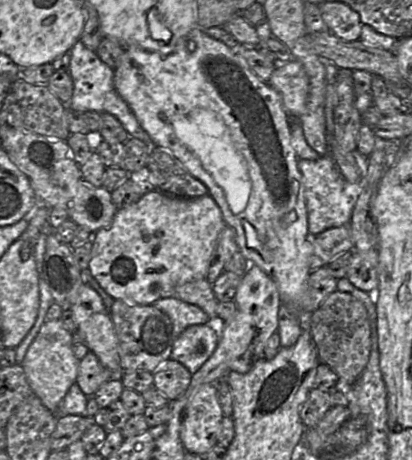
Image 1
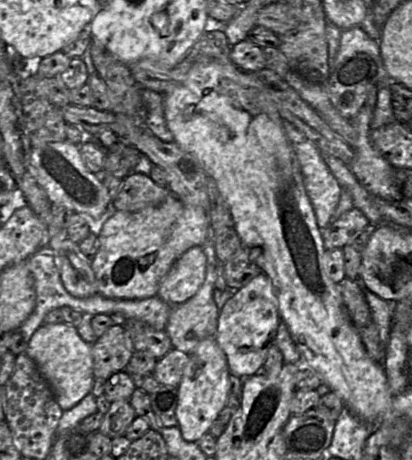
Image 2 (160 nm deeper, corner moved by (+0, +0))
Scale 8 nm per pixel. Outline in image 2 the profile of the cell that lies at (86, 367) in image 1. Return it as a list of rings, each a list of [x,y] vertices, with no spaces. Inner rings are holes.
[[[112,325],[92,344],[93,375],[108,379],[122,371],[134,353],[133,343],[122,325]]]

